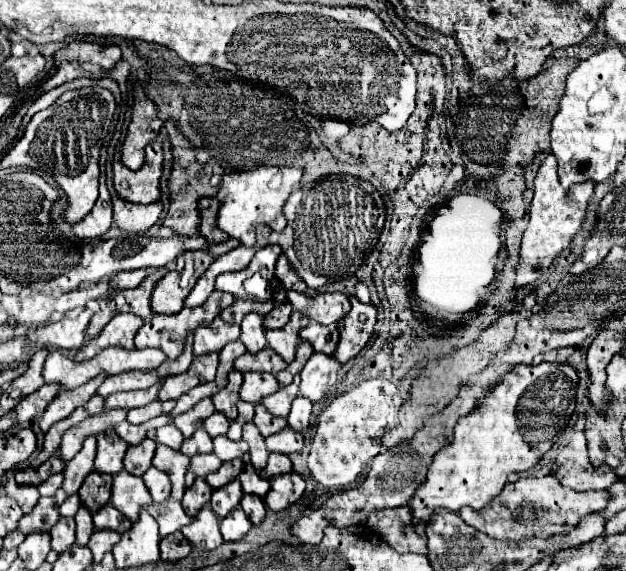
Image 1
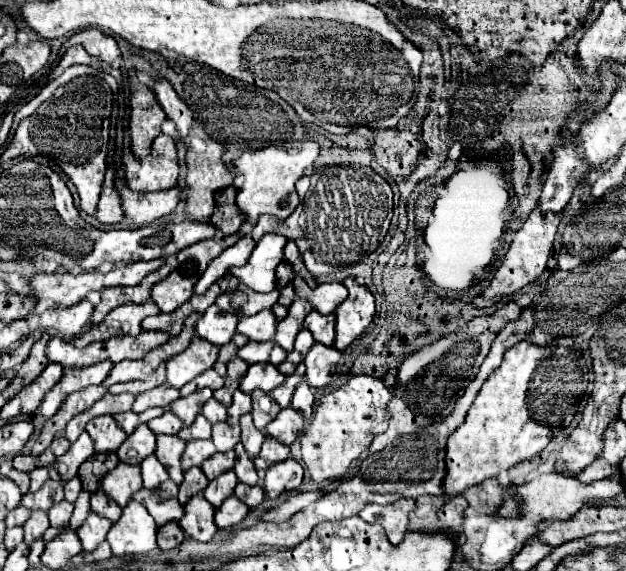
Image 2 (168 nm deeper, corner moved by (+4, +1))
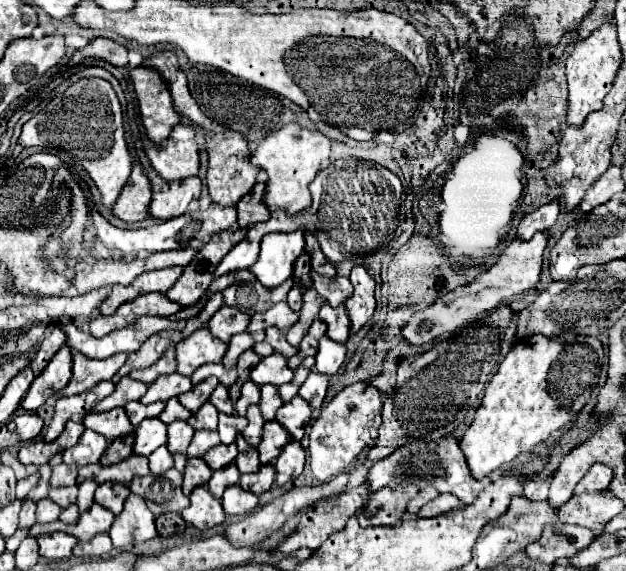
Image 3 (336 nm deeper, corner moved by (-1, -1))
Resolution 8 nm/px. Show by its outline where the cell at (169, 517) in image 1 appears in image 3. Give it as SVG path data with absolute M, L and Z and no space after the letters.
M174 467L164 471L162 475L144 475L144 477L134 477L130 481L130 491L144 497L148 509L154 515L176 511L180 513L190 505L188 495L182 493L182 473L176 471Z

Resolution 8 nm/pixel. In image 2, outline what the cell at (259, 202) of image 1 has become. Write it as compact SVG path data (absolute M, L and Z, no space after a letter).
M311 139L267 145L259 151L225 151L223 159L227 163L233 163L235 175L243 179L241 183L237 183L237 197L235 197L239 213L245 219L257 219L263 213L275 215L281 221L287 219L299 205L295 181L305 173L307 167L313 165L317 155L319 155L319 145Z

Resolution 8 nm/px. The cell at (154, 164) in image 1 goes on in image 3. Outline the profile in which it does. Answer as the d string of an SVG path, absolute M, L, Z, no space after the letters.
M178 123L170 137L156 149L146 151L152 167L166 181L180 181L192 177L200 169L200 153L196 143L196 131L190 125Z

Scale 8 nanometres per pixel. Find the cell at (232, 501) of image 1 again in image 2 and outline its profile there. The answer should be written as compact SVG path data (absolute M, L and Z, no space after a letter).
M225 471L223 475L219 475L219 479L213 479L207 485L207 491L203 491L203 495L213 507L221 507L219 503L223 503L227 497L233 495L235 485L237 485L235 473L233 471Z

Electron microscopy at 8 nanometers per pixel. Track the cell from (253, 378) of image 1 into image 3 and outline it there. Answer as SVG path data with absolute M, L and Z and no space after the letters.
M274 353L274 355L264 357L264 359L252 369L250 377L252 377L252 381L256 381L258 385L270 383L270 385L276 385L276 387L278 387L278 385L282 385L282 383L292 381L294 373L292 373L292 369L288 367L286 357L280 355L280 353Z

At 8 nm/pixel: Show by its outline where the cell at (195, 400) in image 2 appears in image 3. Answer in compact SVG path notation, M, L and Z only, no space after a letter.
M208 377L208 379L204 379L200 385L194 385L188 393L178 395L178 401L180 401L186 409L190 409L190 411L194 413L196 409L200 409L200 405L204 405L204 401L210 399L212 389L214 389L216 385L218 385L218 379L216 379L216 377Z

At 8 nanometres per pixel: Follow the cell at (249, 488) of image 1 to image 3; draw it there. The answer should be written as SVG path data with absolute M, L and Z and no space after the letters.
M238 433L238 437L236 437L236 445L238 445L238 455L236 455L238 471L240 473L256 473L256 469L260 467L256 449L252 449L252 445L248 445L248 441L242 437L242 433Z

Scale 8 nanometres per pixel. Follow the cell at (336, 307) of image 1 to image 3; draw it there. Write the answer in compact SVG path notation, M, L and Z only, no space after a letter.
M312 271L310 275L312 275L312 281L314 281L314 289L316 289L332 307L344 303L344 301L352 295L352 291L354 291L354 287L352 287L352 283L350 283L348 277L336 275L336 277L330 277L330 279L328 279L328 277L322 277L322 275L316 273L316 271Z

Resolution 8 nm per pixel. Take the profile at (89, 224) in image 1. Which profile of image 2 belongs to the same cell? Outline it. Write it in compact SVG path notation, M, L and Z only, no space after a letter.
M109 167L107 173L105 173L103 191L101 191L97 213L95 213L95 219L99 223L105 223L105 225L115 225L115 223L123 221L123 209L121 209L121 203L119 203L119 195L115 195L113 177L115 177L115 169Z

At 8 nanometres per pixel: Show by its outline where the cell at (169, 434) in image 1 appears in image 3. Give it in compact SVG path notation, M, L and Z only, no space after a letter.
M172 397L168 403L166 403L166 409L158 415L158 419L162 421L162 423L172 423L172 421L178 421L178 419L182 419L182 421L186 421L188 417L190 417L192 413L184 407L184 405L180 405L180 401L176 399L176 397Z

